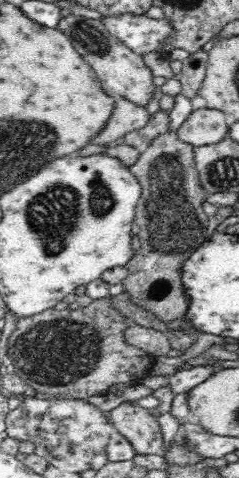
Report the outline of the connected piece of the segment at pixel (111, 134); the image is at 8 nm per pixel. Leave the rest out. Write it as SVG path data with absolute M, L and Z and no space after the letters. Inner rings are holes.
M115 98L113 113L107 121L107 127L91 139L91 144L109 147L119 137L127 133L141 129L149 123L150 116L145 108L128 102L125 98Z

